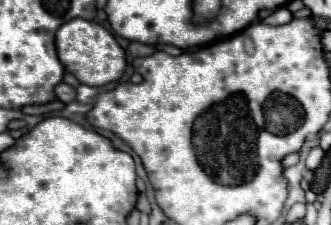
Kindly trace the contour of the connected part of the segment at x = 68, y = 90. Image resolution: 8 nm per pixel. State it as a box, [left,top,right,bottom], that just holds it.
[55,82,77,104]

